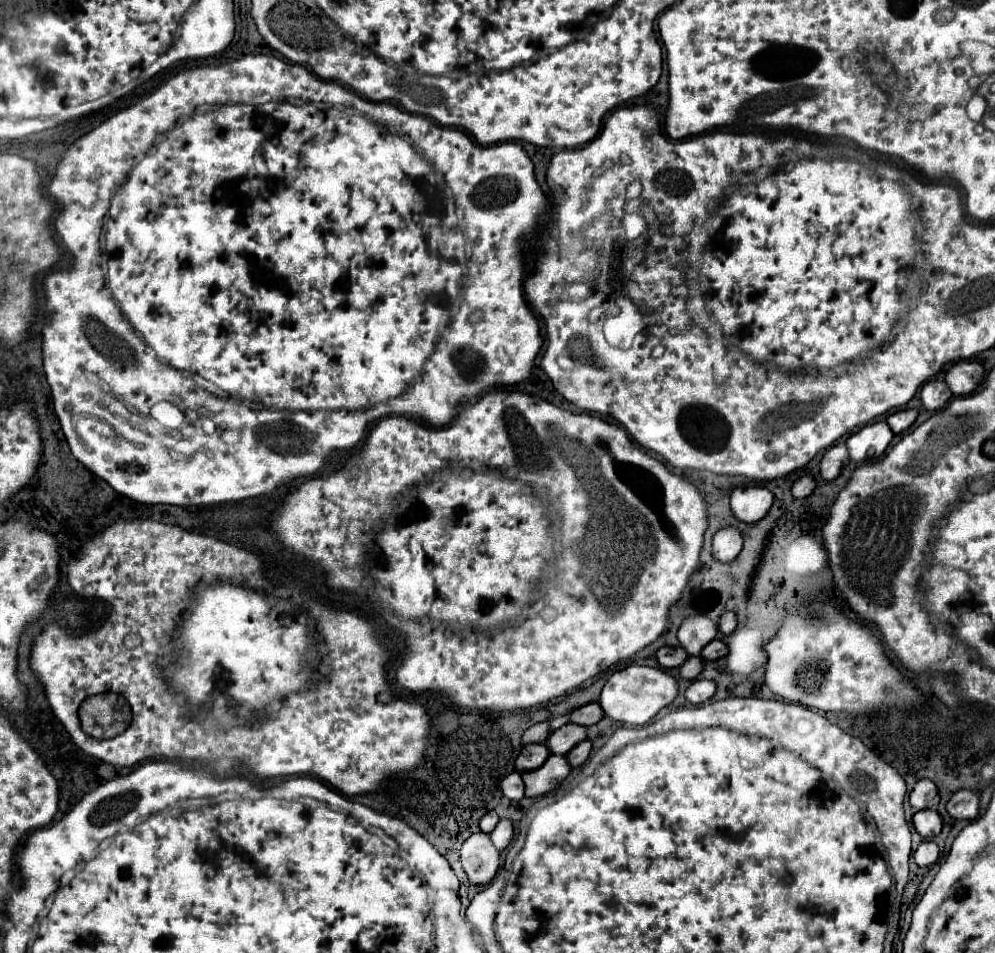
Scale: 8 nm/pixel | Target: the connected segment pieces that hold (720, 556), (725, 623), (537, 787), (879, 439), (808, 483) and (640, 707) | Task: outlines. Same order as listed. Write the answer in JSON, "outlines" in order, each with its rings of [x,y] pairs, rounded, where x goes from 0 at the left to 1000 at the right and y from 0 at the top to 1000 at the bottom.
{"outlines":[[[[730,553],[730,555],[724,555],[718,561],[718,566],[716,566],[716,582],[724,591],[738,589],[744,578],[746,578],[746,561],[744,561],[742,555]]],[[[730,641],[730,643],[724,647],[724,652],[722,652],[722,660],[724,660],[726,666],[734,666],[734,664],[740,660],[740,645],[734,643],[734,641]]],[[[553,792],[549,801],[541,809],[525,811],[529,822],[529,836],[543,836],[563,826],[563,822],[571,815],[573,803],[567,792]]],[[[890,442],[874,444],[874,446],[862,450],[860,454],[856,454],[850,461],[854,484],[866,486],[866,484],[882,482],[890,473],[890,469],[894,467],[896,459],[898,459],[898,454],[894,452]]],[[[814,498],[804,501],[798,509],[796,509],[796,522],[798,524],[808,524],[818,515],[818,503]]],[[[631,698],[629,702],[617,704],[613,712],[609,715],[605,729],[603,729],[603,742],[609,752],[631,759],[631,761],[647,761],[651,759],[665,742],[673,740],[677,731],[681,729],[679,712],[667,706],[665,702],[645,700],[645,698]]]]}

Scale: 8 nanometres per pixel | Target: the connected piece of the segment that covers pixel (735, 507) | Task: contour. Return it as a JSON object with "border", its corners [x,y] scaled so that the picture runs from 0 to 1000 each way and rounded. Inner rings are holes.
{"border":[[[742,511],[734,519],[736,538],[746,549],[760,549],[764,547],[776,532],[778,519],[770,511]]]}

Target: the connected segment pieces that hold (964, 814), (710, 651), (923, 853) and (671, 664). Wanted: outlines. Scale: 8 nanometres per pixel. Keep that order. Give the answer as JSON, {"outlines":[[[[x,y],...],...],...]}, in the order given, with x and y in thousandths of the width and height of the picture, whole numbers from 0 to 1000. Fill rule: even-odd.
{"outlines":[[[[967,828],[967,830],[961,830],[955,841],[951,843],[951,851],[957,859],[981,859],[983,857],[983,834],[973,830],[973,828]]],[[[718,671],[718,673],[714,673],[714,675],[712,675],[712,677],[706,681],[704,689],[706,689],[708,694],[720,694],[720,692],[728,689],[730,685],[732,685],[730,677],[728,677],[724,671]]],[[[931,880],[925,885],[925,889],[921,891],[919,895],[919,906],[923,910],[933,910],[933,908],[939,908],[943,903],[943,897],[945,897],[945,891],[943,887],[937,882],[937,880]]],[[[663,679],[659,683],[659,694],[663,696],[663,700],[667,702],[677,702],[683,700],[687,694],[691,692],[689,683],[685,679]]]]}

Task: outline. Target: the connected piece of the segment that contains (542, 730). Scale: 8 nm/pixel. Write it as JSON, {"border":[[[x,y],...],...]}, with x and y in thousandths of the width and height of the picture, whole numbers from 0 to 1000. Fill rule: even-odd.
{"border":[[[539,759],[539,761],[535,761],[531,767],[527,767],[527,771],[525,771],[525,782],[531,782],[531,780],[547,780],[551,771],[553,771],[551,759]]]}

